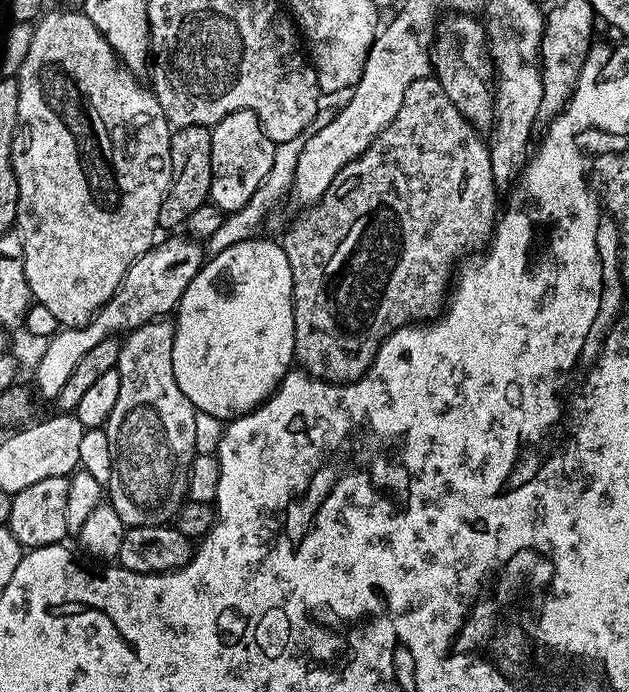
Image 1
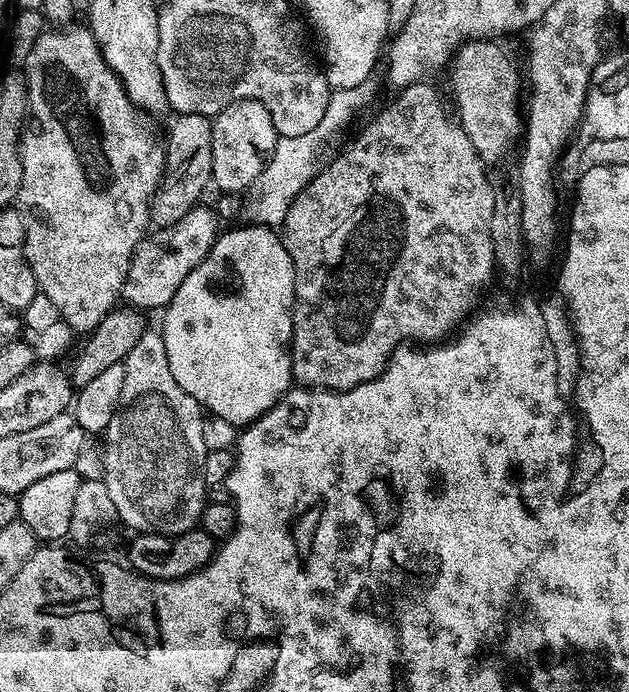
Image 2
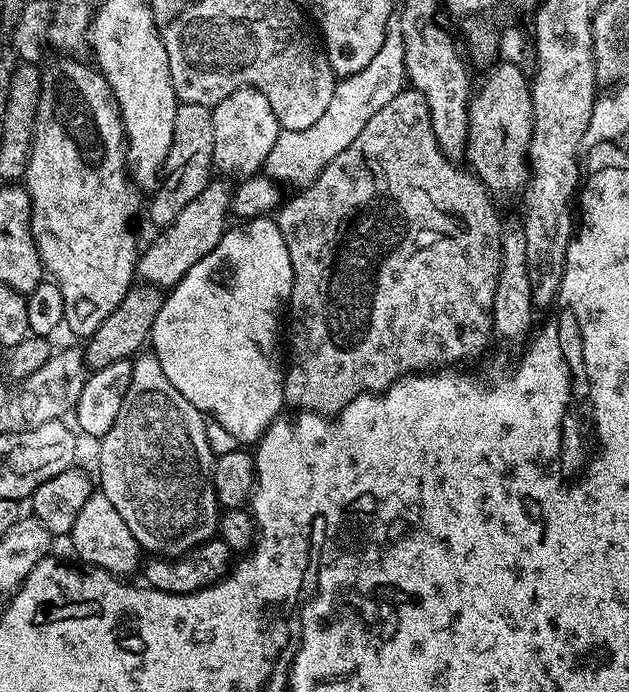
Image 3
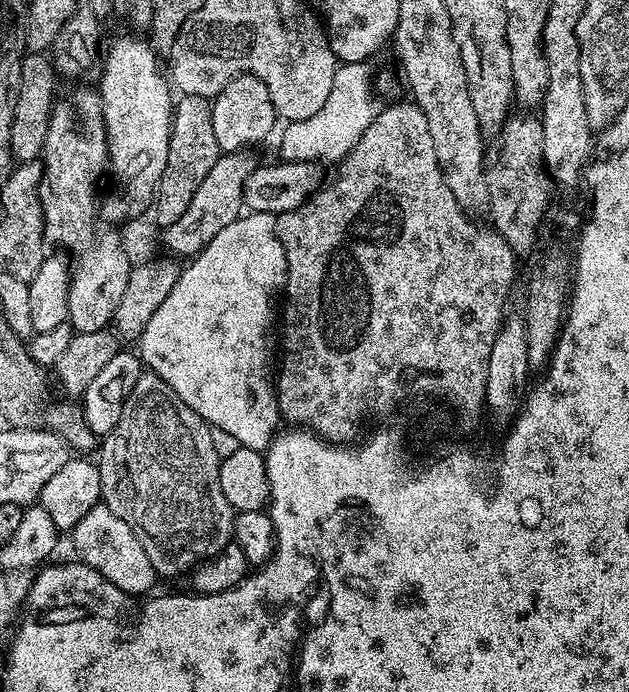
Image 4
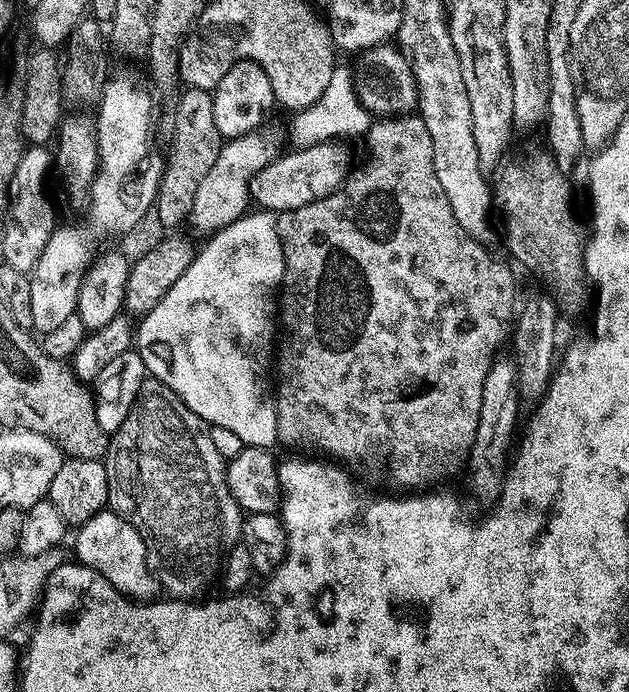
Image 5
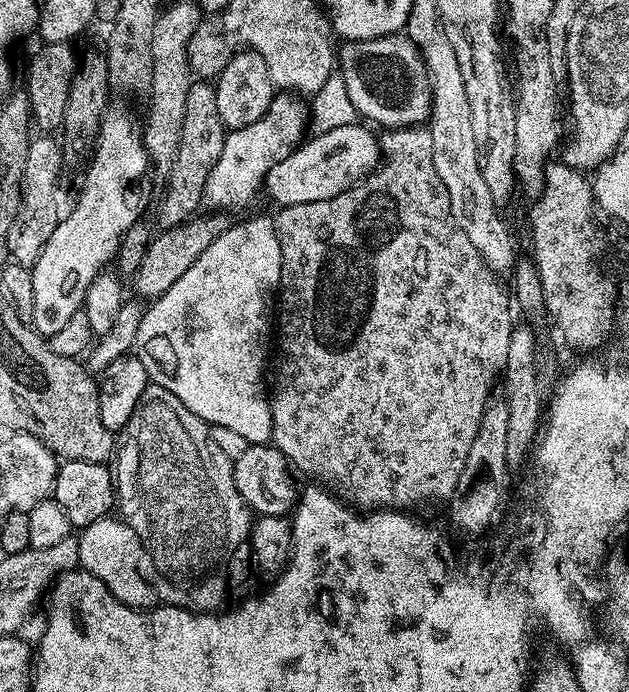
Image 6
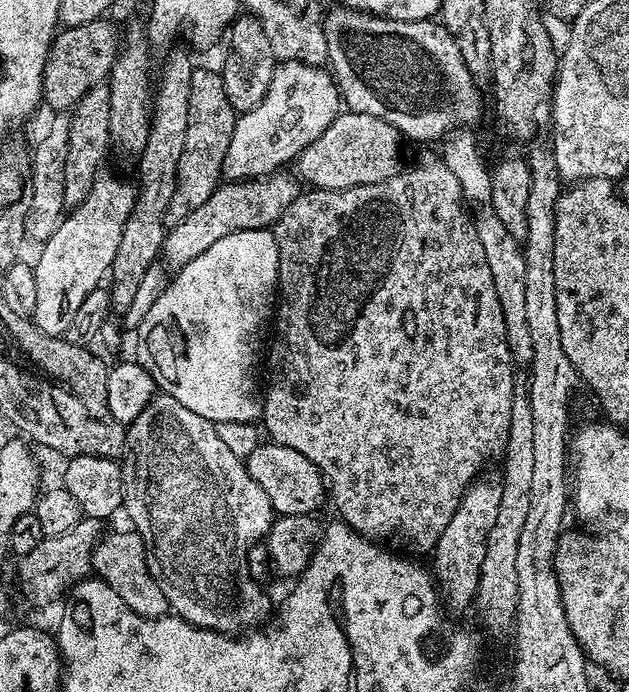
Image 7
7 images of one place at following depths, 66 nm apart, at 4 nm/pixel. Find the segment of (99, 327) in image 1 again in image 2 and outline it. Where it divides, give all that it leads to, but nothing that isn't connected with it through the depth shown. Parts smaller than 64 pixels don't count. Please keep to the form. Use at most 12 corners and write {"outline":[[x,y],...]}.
{"outline":[[205,206],[136,247],[122,300],[163,310],[218,235]]}

